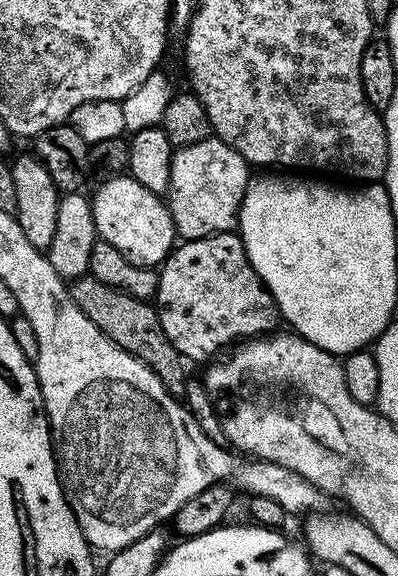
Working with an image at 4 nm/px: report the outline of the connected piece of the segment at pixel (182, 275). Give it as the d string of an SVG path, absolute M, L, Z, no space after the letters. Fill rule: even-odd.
M235 230L181 242L168 254L159 273L154 300L158 321L185 360L215 360L233 345L263 337L281 326L280 306L250 265Z

